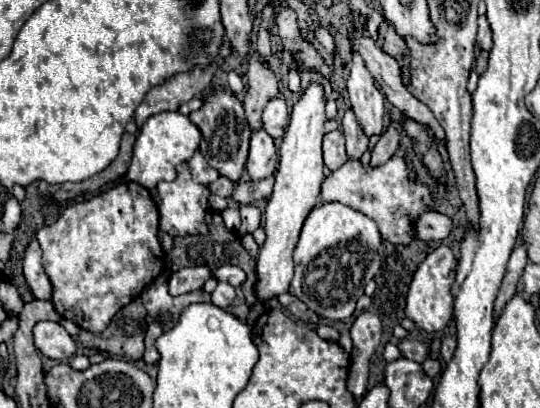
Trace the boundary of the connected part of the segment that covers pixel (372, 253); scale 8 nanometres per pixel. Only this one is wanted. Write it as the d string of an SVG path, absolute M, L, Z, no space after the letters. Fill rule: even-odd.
M337 201L313 207L305 219L299 243L295 247L295 277L291 281L291 293L319 317L331 321L351 317L357 297L363 295L363 287L381 267L379 245L381 233L375 221L367 215ZM325 279L333 279L327 291Z

